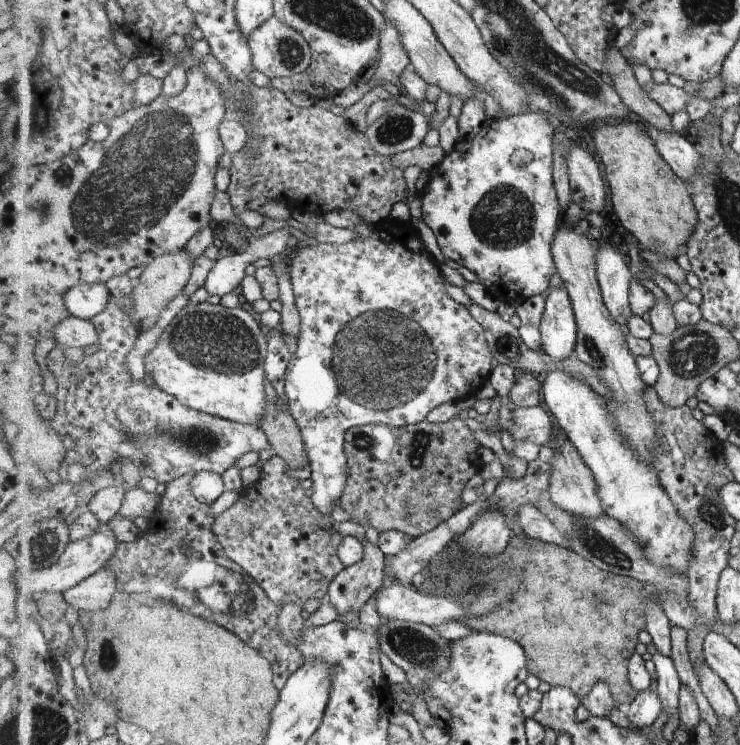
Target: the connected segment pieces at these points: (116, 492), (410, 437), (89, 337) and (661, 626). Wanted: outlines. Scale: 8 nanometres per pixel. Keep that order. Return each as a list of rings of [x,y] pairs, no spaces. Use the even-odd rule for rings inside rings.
[[[110,487],[97,492],[87,505],[88,510],[103,524],[111,526],[113,518],[123,508],[128,491],[120,487]]]
[[[461,418],[444,424],[422,421],[403,430],[407,434],[401,438],[401,446],[390,425],[362,425],[347,432],[348,467],[353,466],[353,470],[357,470],[357,466],[365,466],[365,474],[357,476],[369,478],[371,482],[346,490],[340,504],[352,522],[363,527],[369,525],[379,532],[405,532],[415,539],[433,531],[463,508],[461,494],[469,479],[482,473],[484,459],[471,428]]]
[[[69,316],[53,330],[52,346],[58,348],[87,348],[99,344],[99,336],[92,321],[83,320],[78,317]]]
[[[654,599],[647,604],[645,620],[645,629],[651,634],[658,652],[665,654],[665,656],[671,656],[673,654],[673,644],[671,644],[672,623]]]

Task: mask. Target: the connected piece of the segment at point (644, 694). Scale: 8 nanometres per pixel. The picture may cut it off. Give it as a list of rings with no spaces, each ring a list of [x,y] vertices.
[[[643,690],[625,710],[633,726],[649,728],[657,722],[659,714],[663,711],[663,704],[657,691]]]

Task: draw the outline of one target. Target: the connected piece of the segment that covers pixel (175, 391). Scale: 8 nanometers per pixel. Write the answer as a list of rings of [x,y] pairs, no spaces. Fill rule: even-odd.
[[[203,302],[202,304],[187,304],[171,321],[171,323],[165,328],[161,336],[158,338],[156,346],[145,355],[144,365],[145,370],[151,372],[153,380],[159,388],[164,392],[171,394],[174,398],[177,398],[182,404],[199,410],[212,416],[217,416],[223,419],[239,422],[241,424],[255,424],[255,426],[262,427],[263,414],[265,414],[265,406],[267,406],[267,392],[265,392],[265,360],[267,359],[267,335],[266,329],[262,326],[257,315],[253,314],[247,306],[243,303],[235,309],[225,308],[217,304],[209,304],[209,302]]]

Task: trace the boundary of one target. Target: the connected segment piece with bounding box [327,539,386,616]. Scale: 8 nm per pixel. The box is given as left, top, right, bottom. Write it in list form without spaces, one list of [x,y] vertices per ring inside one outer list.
[[[361,540],[363,560],[346,567],[334,578],[329,588],[327,600],[339,610],[342,616],[347,613],[359,614],[365,602],[383,587],[386,555],[377,544]]]

